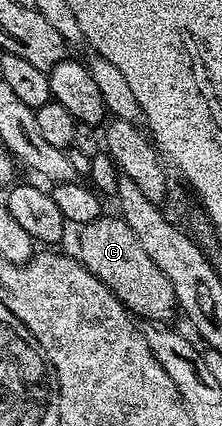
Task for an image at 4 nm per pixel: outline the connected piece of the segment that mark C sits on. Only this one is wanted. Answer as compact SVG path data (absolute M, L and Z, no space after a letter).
M102 216L80 227L77 233L76 257L93 277L108 288L125 305L130 314L151 324L167 324L177 314L177 296L164 272L139 244L135 232L120 216Z

